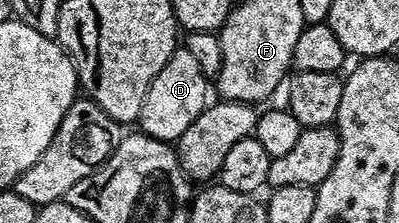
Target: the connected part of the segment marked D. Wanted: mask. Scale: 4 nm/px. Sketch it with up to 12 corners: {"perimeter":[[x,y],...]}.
{"perimeter":[[177,49],[150,84],[139,129],[179,143],[209,105],[210,80]]}

